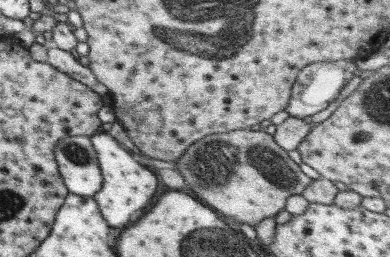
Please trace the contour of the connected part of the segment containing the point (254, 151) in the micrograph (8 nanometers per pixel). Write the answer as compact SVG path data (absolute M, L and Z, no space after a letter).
M240 129L204 136L190 145L174 164L192 192L235 226L243 222L254 227L263 218L274 217L284 210L288 196L301 194L312 181L263 130Z

